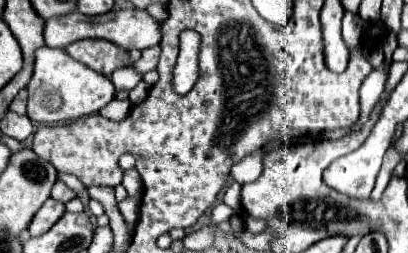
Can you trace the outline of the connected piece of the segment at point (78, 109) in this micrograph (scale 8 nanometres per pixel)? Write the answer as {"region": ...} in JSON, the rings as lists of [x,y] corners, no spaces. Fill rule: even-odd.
{"region":[[[40,47],[34,55],[34,73],[28,89],[28,117],[36,123],[66,123],[76,121],[86,115],[98,113],[102,107],[106,107],[114,99],[114,85],[108,77],[102,73],[70,59],[70,55],[64,53],[64,49],[52,49],[52,47]]]}

